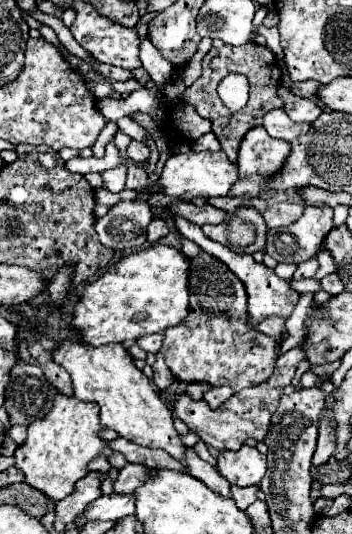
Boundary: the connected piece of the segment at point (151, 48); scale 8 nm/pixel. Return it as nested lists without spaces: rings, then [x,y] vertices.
[[[142,22],[138,24],[138,34],[140,34],[140,58],[142,58],[142,68],[148,72],[148,76],[154,80],[156,86],[164,86],[166,82],[170,82],[170,76],[172,76],[172,64],[166,62],[162,58],[162,54],[156,50],[156,46],[150,42],[148,38],[148,24]]]

